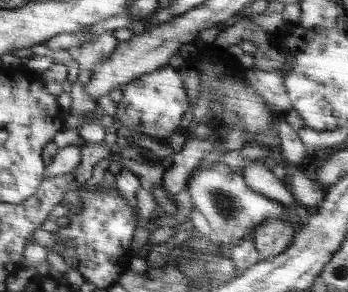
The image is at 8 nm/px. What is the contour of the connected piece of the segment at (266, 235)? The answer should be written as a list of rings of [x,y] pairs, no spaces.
[[[273,219],[273,221],[261,223],[251,232],[250,238],[253,245],[257,247],[257,251],[262,255],[262,259],[267,261],[284,252],[295,235],[293,223],[283,221],[283,219]]]

